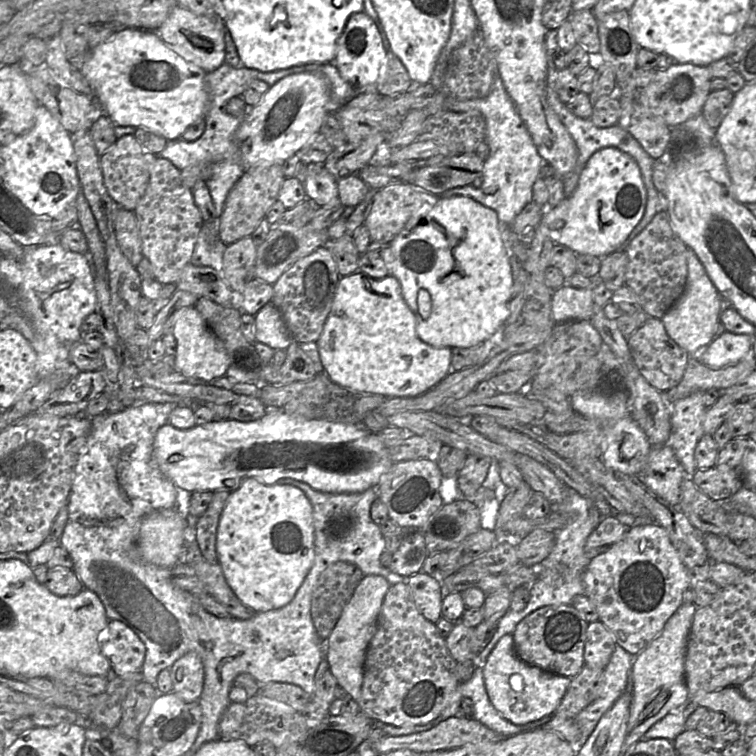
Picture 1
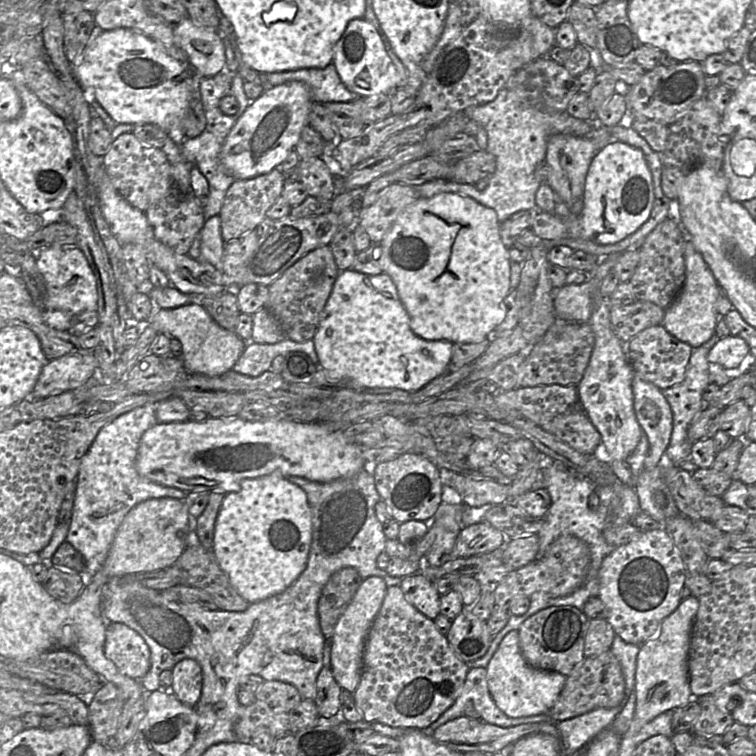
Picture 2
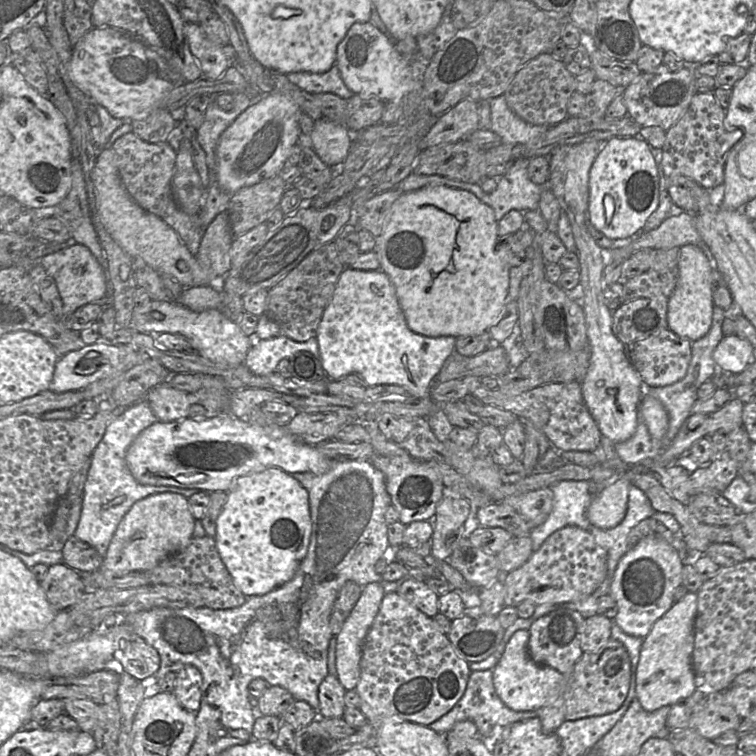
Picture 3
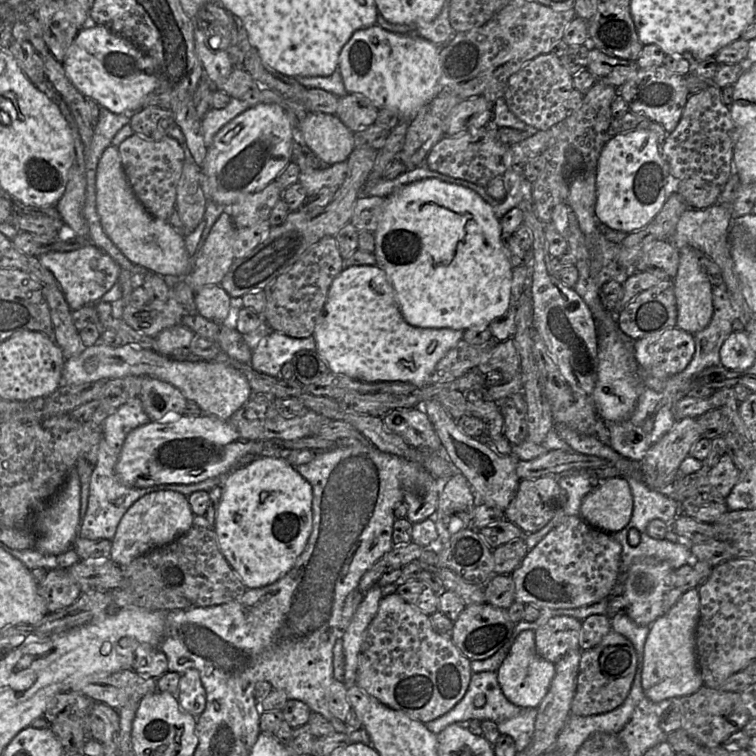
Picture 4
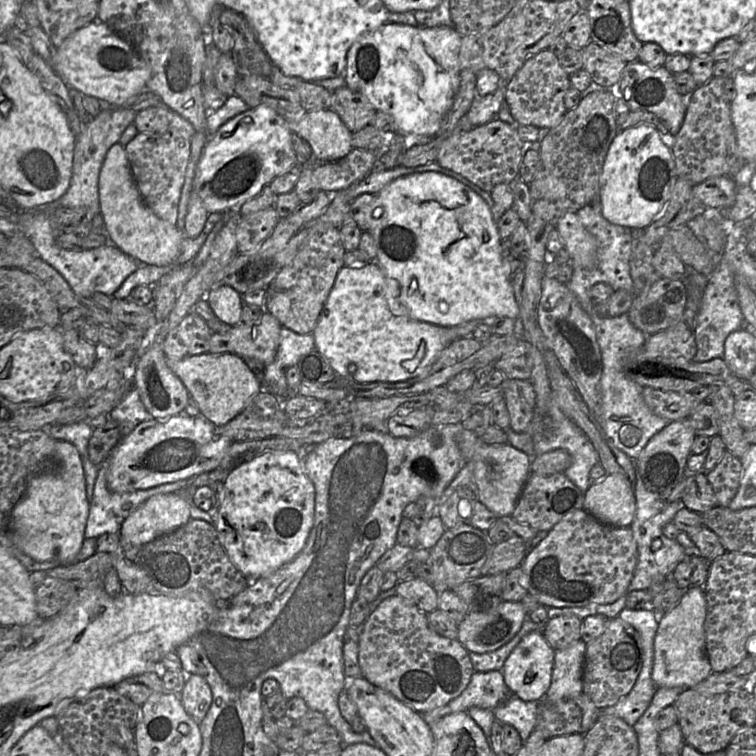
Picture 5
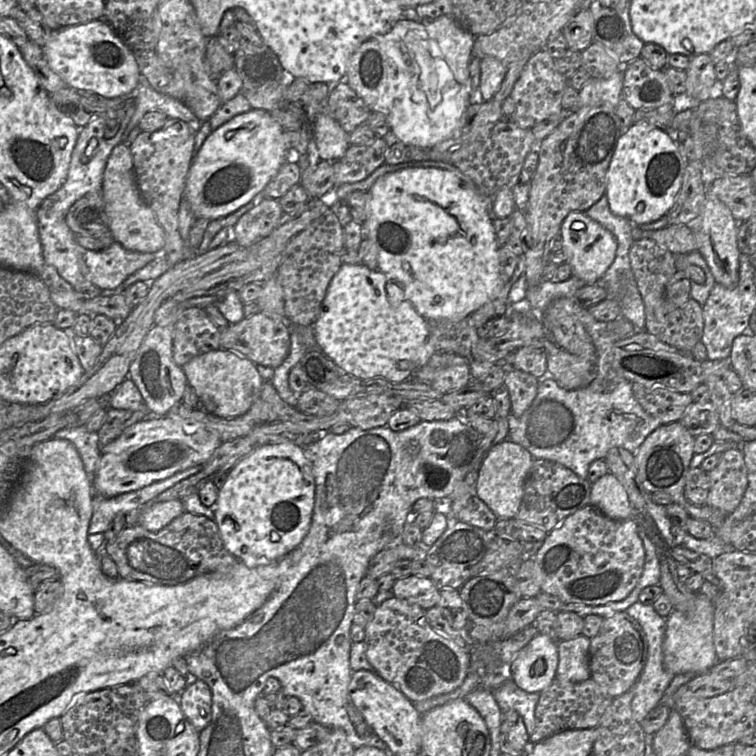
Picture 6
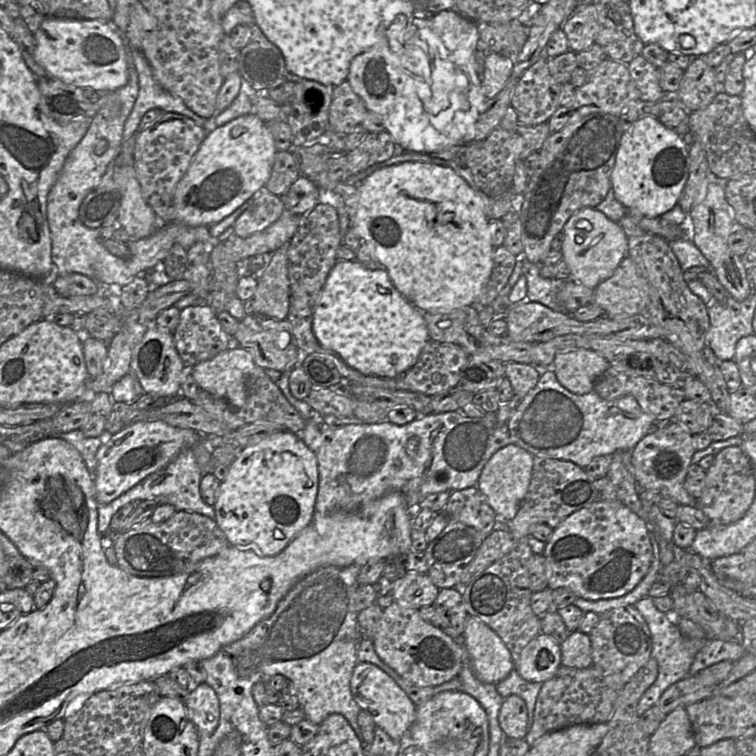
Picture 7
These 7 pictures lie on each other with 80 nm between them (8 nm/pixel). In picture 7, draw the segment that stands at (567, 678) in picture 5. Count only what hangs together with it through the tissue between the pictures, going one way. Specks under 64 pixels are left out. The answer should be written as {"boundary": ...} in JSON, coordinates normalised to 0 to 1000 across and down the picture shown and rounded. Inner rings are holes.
{"boundary":[[[766,833],[754,836],[741,852],[741,861],[743,881],[772,885],[784,878],[780,841]]]}

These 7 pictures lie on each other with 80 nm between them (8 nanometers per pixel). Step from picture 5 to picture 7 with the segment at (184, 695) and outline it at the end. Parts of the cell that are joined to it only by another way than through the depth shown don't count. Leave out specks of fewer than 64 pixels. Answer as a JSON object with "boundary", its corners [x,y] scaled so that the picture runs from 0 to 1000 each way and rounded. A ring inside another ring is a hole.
{"boundary":[[[271,902],[259,906],[243,931],[263,974],[276,974],[286,966],[291,951],[291,933],[287,918],[278,906]]]}

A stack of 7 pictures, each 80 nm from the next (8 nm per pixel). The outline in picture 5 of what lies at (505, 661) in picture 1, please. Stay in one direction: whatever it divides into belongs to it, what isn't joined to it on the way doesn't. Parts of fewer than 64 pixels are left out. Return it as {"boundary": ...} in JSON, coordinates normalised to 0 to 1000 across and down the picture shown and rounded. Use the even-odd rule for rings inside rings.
{"boundary":[[[716,835],[694,840],[669,872],[663,890],[675,915],[692,927],[713,929],[722,921],[729,906],[734,861],[728,856]]]}

